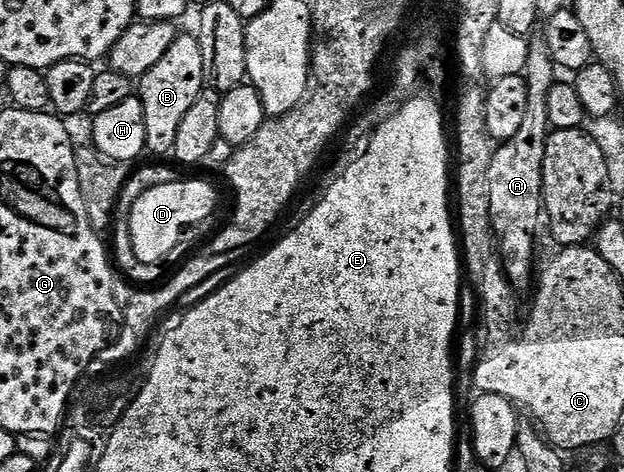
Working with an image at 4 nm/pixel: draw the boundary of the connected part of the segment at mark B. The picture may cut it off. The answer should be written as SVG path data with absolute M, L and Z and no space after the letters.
M181 34L169 48L169 54L153 66L137 80L137 98L145 110L145 142L146 151L152 152L152 157L167 158L175 151L177 129L189 114L193 102L205 91L205 57L203 46L194 35Z

